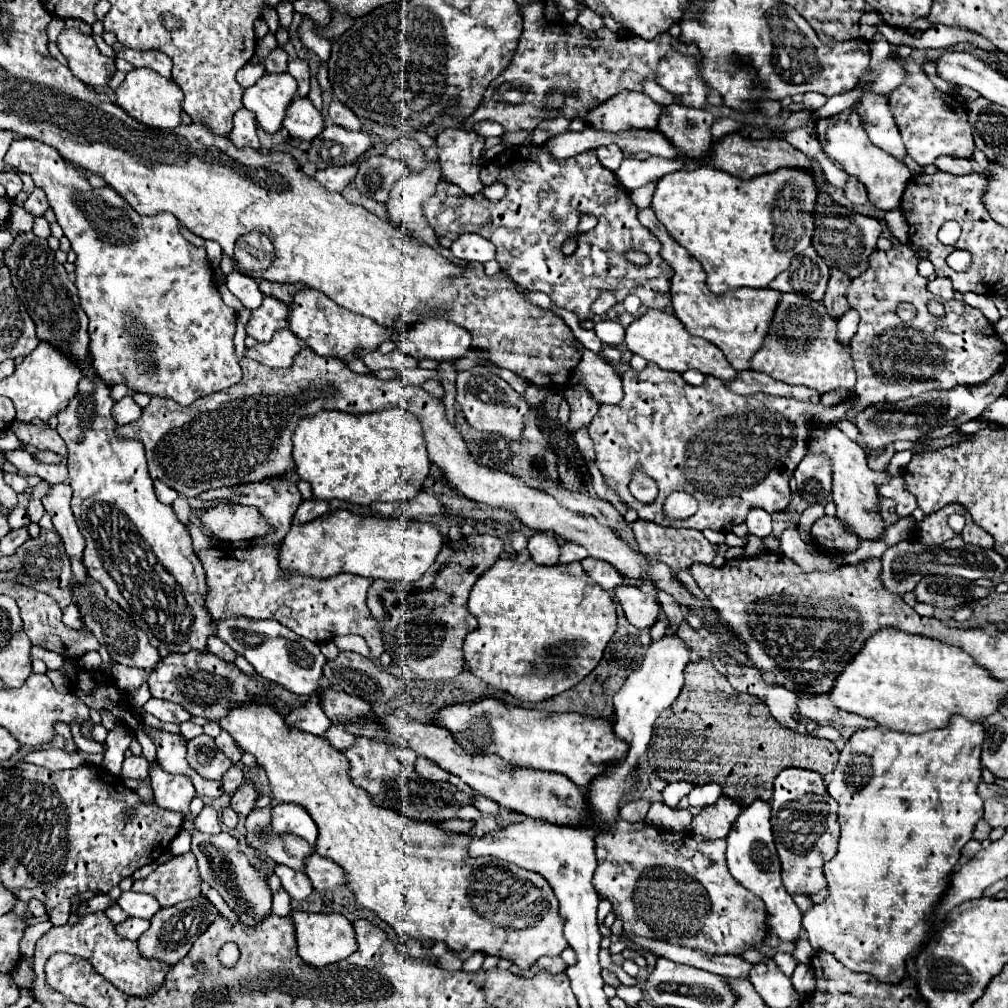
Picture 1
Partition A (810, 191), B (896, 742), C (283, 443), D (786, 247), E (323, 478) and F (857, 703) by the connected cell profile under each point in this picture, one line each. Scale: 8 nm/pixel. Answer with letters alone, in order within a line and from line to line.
A D
B
C
E
F

